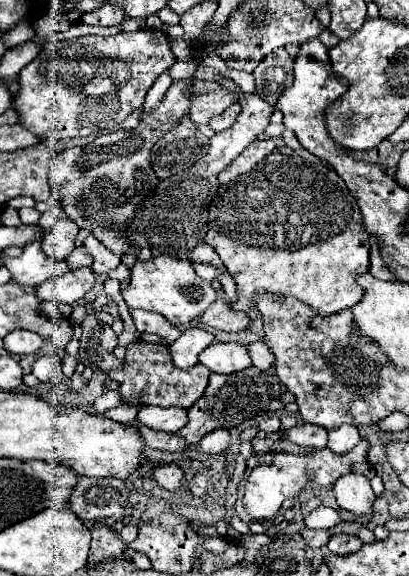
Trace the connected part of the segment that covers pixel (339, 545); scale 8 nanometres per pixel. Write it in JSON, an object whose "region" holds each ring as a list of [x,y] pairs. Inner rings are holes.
{"region":[[[337,533],[329,539],[327,543],[327,549],[335,555],[349,555],[349,553],[355,553],[361,549],[361,539],[355,537],[355,535],[347,535],[347,533]]]}

